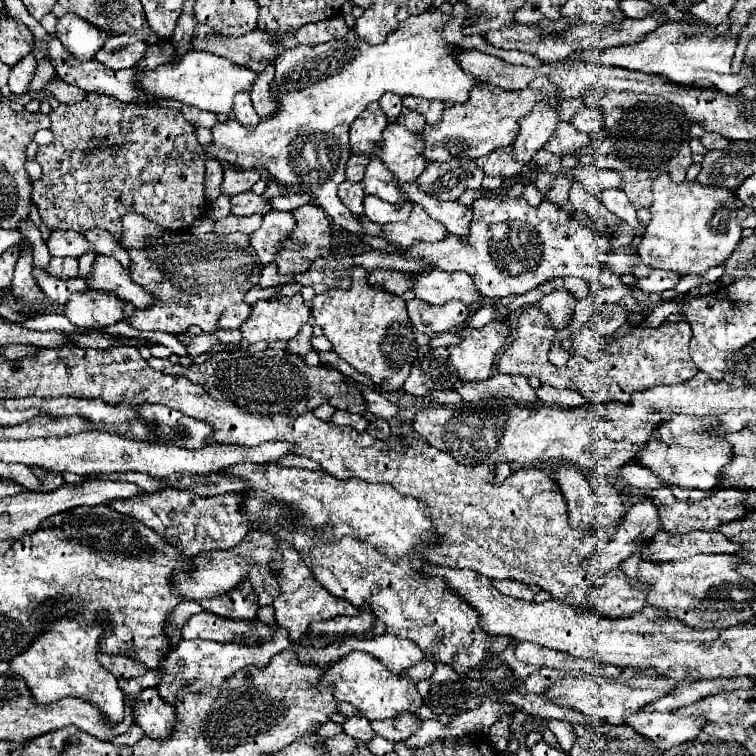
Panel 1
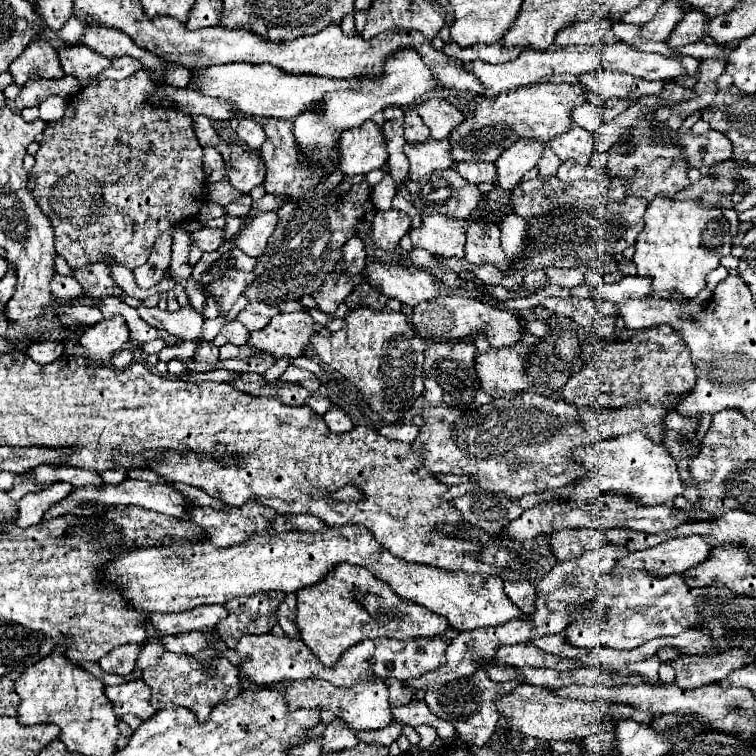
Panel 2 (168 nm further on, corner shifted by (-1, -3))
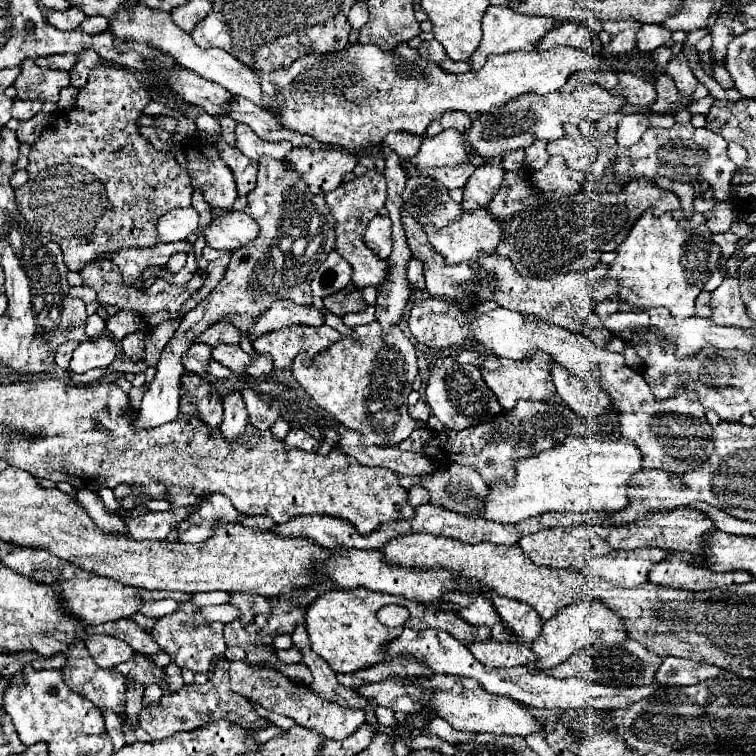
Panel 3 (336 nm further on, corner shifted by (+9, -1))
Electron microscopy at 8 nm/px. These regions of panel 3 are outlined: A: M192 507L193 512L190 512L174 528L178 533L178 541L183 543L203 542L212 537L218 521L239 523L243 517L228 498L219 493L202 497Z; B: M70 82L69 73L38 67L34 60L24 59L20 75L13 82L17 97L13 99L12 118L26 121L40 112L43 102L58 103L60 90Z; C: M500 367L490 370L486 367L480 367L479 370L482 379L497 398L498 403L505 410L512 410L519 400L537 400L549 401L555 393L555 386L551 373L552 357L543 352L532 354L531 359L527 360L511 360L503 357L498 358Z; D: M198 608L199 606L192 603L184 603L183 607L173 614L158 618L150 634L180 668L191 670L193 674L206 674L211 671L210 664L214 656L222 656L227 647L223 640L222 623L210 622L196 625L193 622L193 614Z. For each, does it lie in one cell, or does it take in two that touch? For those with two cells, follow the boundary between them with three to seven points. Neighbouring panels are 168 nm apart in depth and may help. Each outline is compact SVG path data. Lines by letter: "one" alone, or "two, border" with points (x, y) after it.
A: one
B: two, border (16, 97), (24, 100), (36, 98), (43, 101)
C: one
D: one

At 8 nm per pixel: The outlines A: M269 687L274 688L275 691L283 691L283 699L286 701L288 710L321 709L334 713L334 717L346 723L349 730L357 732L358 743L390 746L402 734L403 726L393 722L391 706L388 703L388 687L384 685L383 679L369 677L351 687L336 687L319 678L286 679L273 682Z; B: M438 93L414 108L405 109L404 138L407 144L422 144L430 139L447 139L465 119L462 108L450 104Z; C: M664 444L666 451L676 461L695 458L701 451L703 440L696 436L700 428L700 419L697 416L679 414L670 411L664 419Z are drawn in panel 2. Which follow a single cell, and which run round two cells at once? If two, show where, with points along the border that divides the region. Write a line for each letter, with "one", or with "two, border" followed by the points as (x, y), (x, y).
A: two, border (393, 722), (380, 729), (360, 730), (357, 733)
B: two, border (414, 108), (430, 130), (431, 138)
C: one

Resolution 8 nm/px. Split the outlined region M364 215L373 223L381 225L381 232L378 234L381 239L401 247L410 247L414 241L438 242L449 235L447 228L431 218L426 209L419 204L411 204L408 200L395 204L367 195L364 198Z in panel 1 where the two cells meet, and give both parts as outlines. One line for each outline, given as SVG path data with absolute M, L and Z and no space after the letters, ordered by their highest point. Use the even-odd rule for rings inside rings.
M367 195L364 198L364 215L373 223L385 225L405 221L409 217L413 204L406 200L404 203L389 203L379 197Z
M413 204L412 211L405 221L382 225L378 234L389 244L406 248L412 246L414 241L438 242L448 235L447 228L431 218L427 210L419 204Z

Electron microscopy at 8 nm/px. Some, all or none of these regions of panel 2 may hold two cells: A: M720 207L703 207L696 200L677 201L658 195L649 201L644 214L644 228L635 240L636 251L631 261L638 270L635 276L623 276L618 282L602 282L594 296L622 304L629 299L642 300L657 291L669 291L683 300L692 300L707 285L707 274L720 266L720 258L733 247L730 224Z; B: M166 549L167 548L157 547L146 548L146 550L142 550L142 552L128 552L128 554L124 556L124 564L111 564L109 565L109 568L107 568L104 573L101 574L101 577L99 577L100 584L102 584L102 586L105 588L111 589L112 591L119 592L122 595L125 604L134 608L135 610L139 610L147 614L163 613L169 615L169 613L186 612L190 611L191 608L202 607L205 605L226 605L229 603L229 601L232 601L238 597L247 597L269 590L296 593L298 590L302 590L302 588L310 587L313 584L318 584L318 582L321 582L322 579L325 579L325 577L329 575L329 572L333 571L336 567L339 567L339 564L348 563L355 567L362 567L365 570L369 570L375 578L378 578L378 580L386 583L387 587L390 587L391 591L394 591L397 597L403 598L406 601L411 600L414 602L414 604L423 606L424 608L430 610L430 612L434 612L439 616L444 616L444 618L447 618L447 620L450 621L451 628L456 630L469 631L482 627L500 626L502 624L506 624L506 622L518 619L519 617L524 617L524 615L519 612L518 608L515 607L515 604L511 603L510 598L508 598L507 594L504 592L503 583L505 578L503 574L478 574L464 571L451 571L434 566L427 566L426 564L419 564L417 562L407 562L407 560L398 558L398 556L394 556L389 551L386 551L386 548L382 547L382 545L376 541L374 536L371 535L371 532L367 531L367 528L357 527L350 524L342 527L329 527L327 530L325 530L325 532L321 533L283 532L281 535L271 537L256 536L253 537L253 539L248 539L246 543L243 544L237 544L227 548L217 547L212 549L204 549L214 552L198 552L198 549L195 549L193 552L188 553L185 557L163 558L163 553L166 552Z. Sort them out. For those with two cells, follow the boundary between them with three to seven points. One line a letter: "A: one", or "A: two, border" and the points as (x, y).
A: two, border (637, 275), (645, 276), (650, 280), (651, 293)
B: one

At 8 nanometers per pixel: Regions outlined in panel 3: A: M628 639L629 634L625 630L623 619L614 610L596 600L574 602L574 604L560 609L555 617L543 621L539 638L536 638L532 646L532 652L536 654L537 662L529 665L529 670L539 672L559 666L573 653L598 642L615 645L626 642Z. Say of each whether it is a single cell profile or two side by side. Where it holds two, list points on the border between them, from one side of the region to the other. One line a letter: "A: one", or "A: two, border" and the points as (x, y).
A: one

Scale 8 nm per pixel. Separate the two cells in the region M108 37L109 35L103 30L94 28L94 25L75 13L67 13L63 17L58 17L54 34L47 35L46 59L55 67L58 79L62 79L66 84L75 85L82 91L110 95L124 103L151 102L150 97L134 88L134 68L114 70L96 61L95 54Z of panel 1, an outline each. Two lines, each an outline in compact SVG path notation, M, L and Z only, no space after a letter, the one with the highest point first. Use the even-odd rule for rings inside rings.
M75 13L58 17L54 34L65 50L80 61L90 61L95 58L98 49L101 49L109 37L103 30L94 28L94 25Z
M55 34L47 35L47 61L55 67L55 72L58 79L66 84L75 85L81 88L82 91L88 91L93 93L100 93L102 95L110 95L110 97L116 97L124 103L138 104L140 102L151 102L150 97L138 92L137 88L134 88L134 68L132 69L110 69L103 63L96 61L95 58L90 61L80 61L71 56L69 51L65 50L65 47L61 44L61 41L57 39Z

